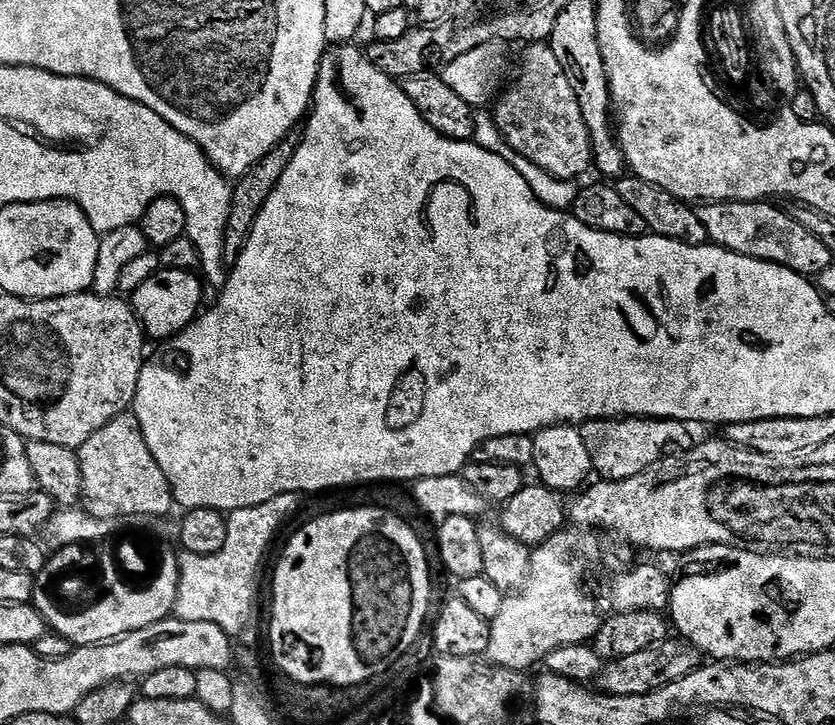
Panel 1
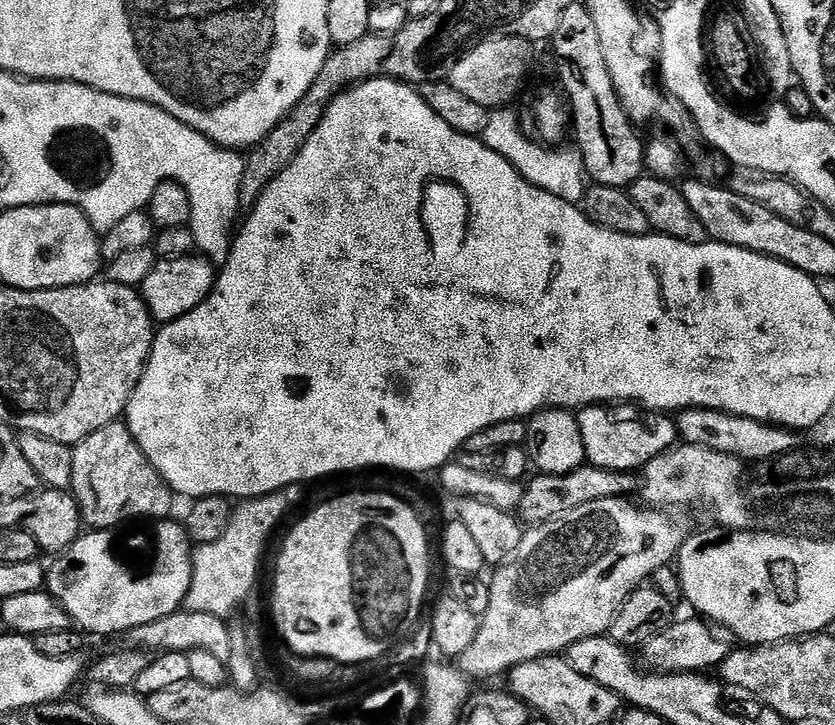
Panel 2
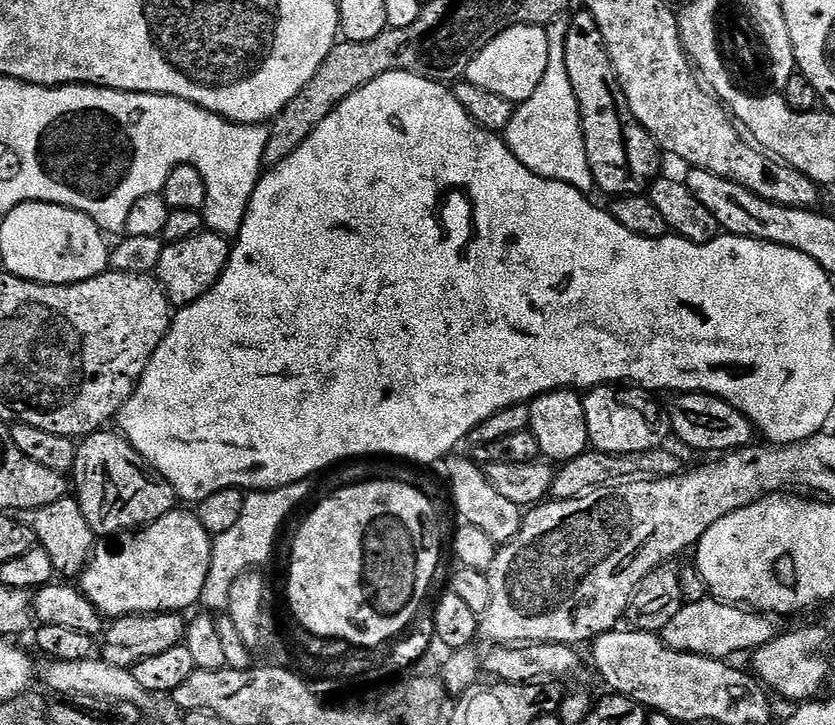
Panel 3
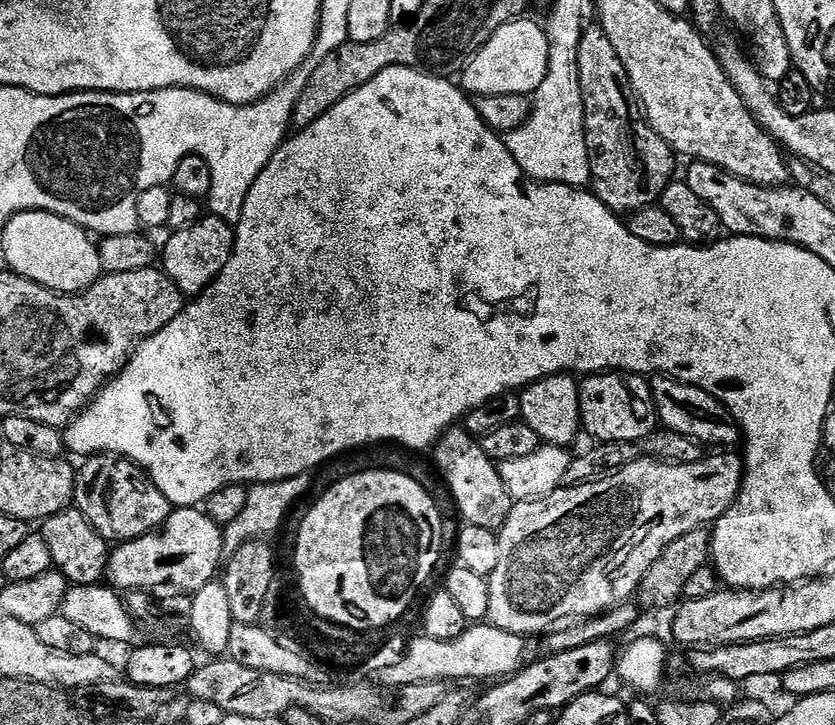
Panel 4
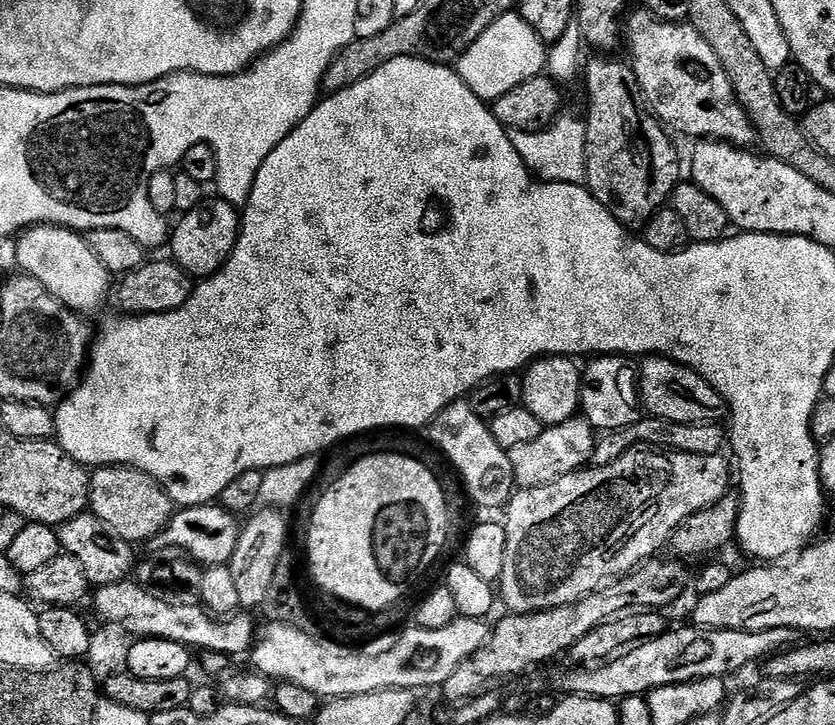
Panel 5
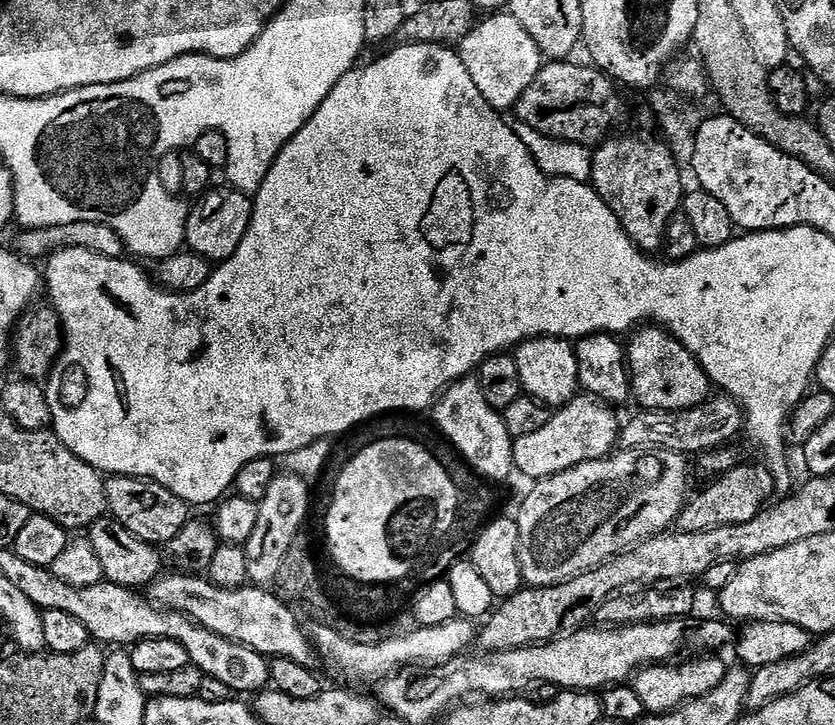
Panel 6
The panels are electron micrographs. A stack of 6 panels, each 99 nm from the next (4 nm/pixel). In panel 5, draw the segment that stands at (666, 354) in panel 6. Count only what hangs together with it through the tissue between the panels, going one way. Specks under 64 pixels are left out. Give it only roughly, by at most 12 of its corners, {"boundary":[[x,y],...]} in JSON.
{"boundary":[[667,356],[638,368],[642,408],[670,424],[716,422],[724,399]]}

